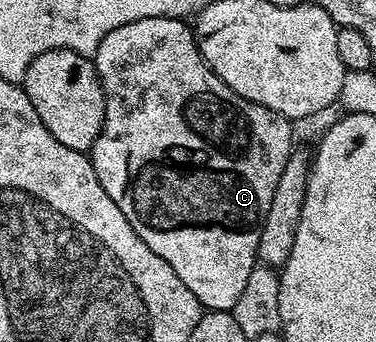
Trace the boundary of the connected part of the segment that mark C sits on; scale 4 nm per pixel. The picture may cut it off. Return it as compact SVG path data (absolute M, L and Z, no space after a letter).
M145 17L141 21L133 21L129 25L121 25L121 29L113 29L101 41L93 56L95 72L99 74L99 84L103 86L103 98L107 100L107 108L103 117L103 127L93 141L89 158L97 173L97 181L101 181L101 189L113 197L117 209L125 213L125 221L133 225L137 237L157 253L185 281L185 285L197 297L197 301L209 311L234 312L237 297L241 297L245 285L249 282L249 273L257 265L257 241L261 237L261 225L265 221L265 213L269 213L269 205L273 202L273 192L277 189L277 181L281 181L281 173L285 170L285 161L289 161L293 150L291 144L292 120L281 113L273 113L273 109L265 109L265 105L257 105L253 101L245 101L221 77L217 77L209 69L209 65L201 57L195 33L190 22L173 17Z

